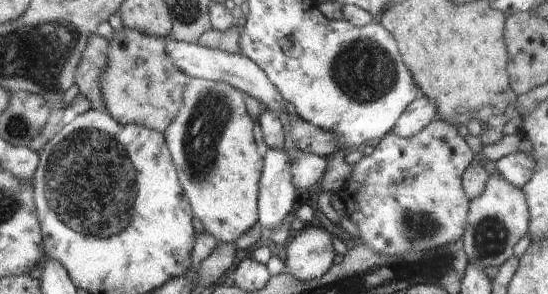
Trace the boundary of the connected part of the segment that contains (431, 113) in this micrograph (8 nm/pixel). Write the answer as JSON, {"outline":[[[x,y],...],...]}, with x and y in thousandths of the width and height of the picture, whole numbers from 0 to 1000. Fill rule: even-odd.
{"outline":[[[776,320],[765,323],[721,415],[715,449],[734,469],[761,459],[786,418],[805,405],[796,344]]]}

